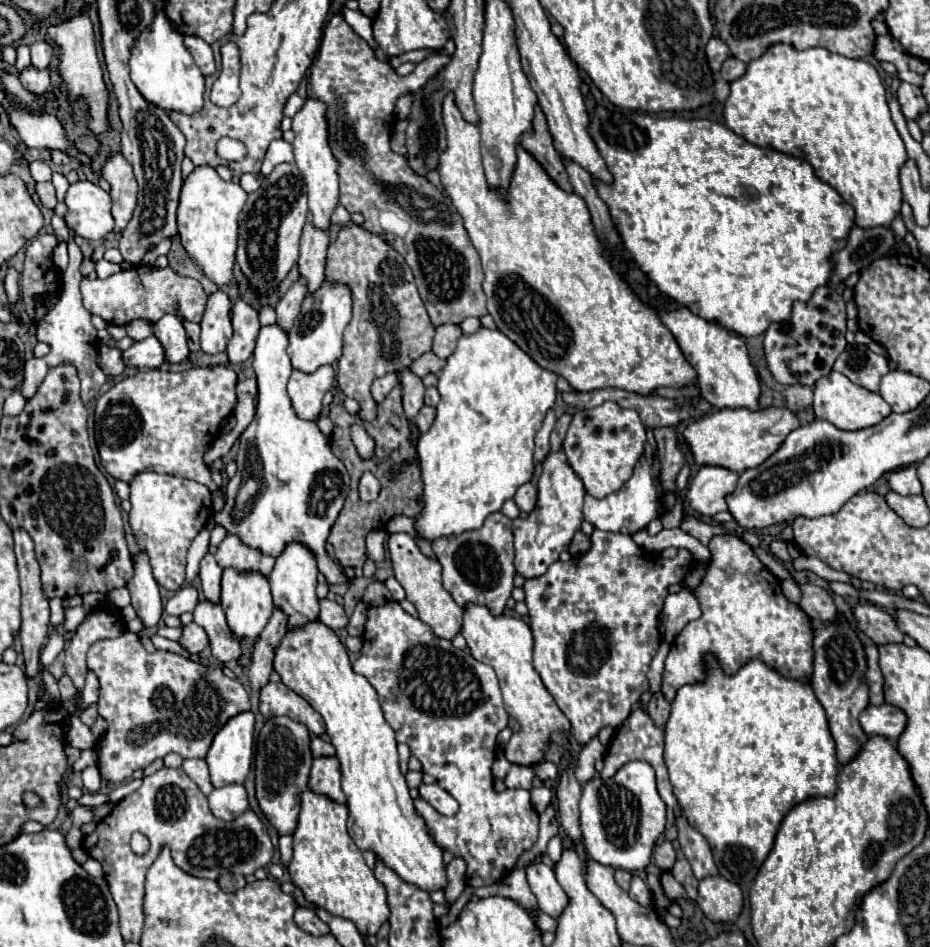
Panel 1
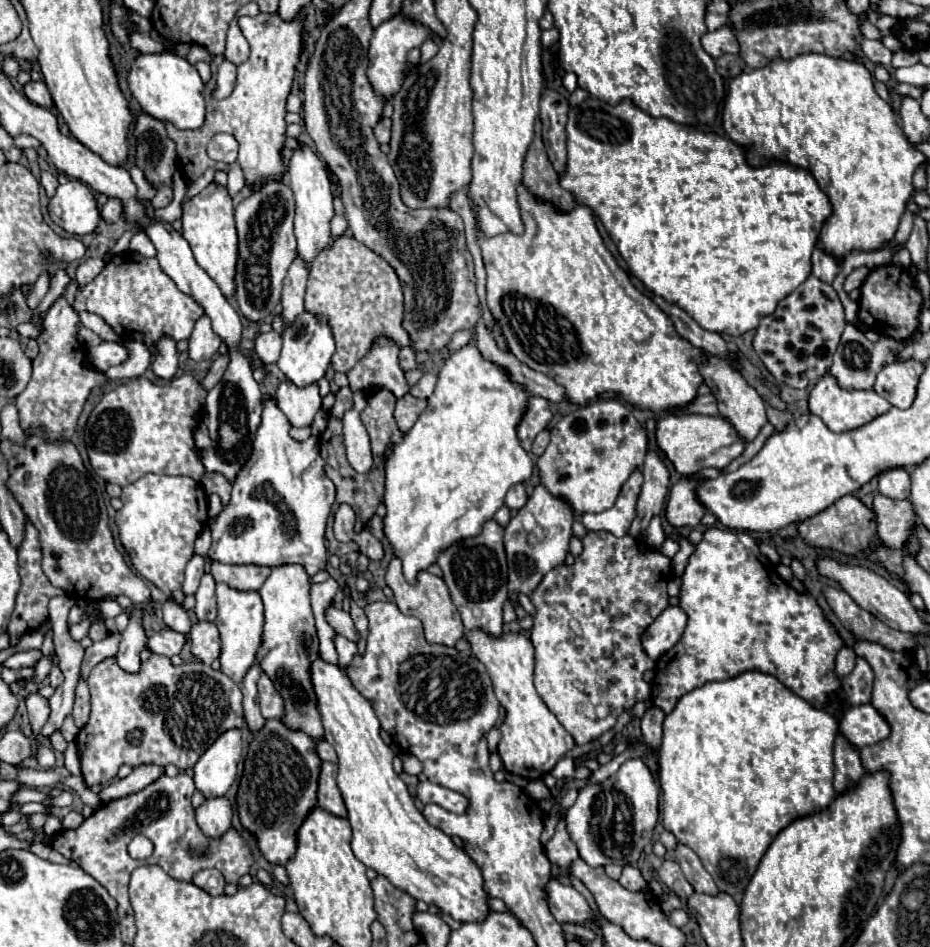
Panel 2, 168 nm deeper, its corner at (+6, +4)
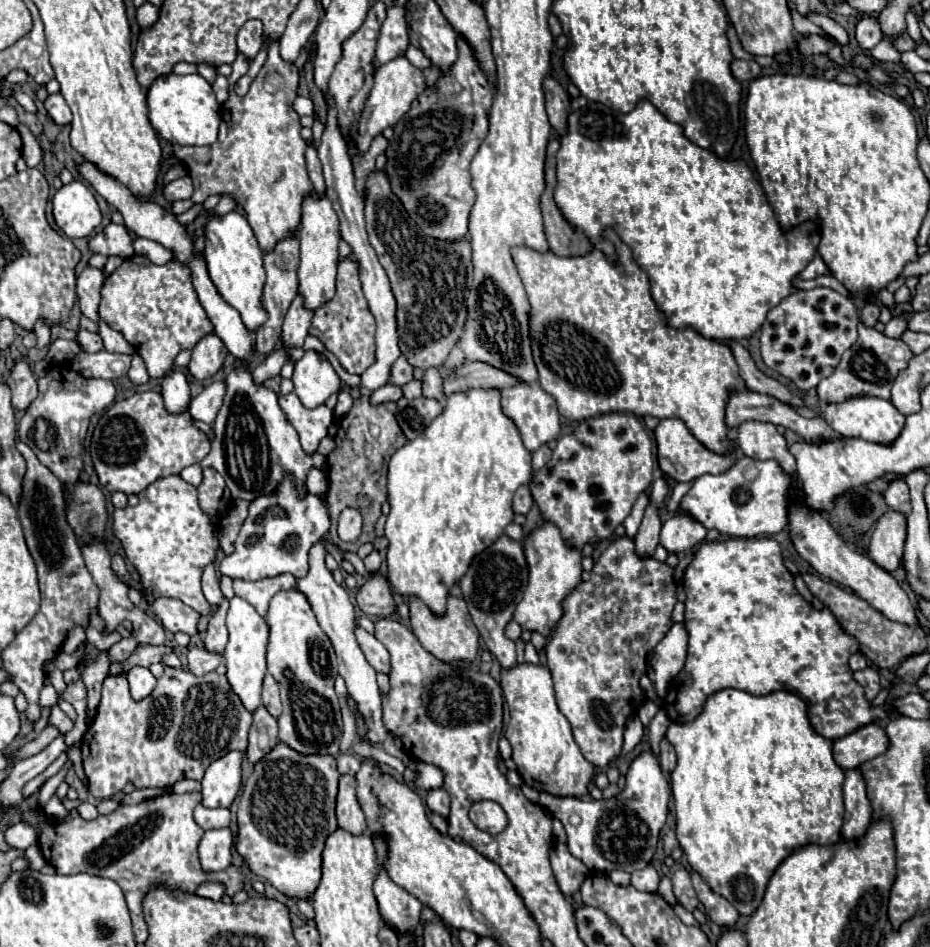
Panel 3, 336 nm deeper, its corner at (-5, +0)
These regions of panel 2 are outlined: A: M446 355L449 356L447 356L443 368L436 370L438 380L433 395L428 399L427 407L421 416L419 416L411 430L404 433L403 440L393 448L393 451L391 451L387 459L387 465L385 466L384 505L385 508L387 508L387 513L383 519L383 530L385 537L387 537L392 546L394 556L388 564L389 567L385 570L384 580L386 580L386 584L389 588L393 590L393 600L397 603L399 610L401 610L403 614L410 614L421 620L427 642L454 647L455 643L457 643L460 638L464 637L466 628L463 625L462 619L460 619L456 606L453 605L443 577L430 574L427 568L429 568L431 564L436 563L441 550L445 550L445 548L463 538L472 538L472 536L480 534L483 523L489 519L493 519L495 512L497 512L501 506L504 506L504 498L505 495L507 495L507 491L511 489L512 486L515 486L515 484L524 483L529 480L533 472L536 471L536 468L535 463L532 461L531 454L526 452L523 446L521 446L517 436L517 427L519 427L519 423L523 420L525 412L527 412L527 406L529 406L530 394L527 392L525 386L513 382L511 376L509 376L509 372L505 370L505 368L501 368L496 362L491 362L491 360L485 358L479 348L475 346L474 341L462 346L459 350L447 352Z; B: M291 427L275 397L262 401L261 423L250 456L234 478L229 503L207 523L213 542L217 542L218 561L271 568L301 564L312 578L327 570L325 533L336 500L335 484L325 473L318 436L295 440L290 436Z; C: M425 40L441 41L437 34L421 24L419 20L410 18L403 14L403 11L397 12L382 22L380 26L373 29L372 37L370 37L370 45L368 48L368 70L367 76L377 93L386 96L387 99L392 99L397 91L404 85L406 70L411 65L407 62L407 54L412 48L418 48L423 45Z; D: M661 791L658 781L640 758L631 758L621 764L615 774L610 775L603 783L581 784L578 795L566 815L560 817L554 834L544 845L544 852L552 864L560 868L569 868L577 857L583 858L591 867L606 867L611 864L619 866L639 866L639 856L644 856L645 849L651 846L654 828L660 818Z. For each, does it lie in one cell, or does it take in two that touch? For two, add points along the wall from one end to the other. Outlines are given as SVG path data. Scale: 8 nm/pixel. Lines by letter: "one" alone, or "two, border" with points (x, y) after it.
A: two, border (394, 555), (401, 560), (402, 574), (410, 583), (415, 580), (421, 569), (426, 570)
B: one
C: one
D: two, border (565, 816), (568, 834), (575, 843), (579, 856)

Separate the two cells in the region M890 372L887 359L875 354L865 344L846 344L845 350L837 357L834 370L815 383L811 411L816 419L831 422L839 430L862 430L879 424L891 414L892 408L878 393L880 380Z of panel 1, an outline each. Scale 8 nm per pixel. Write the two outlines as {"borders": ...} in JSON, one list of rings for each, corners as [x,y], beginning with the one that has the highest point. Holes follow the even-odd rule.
{"borders":[[[[846,344],[845,350],[837,357],[834,369],[847,376],[853,384],[871,392],[879,393],[880,380],[890,372],[887,359],[875,354],[865,344]]],[[[835,369],[817,381],[813,389],[814,399],[810,410],[813,412],[814,417],[831,422],[839,430],[854,431],[875,426],[883,418],[889,416],[892,411],[891,406],[878,393],[853,384],[847,376],[836,372]]]]}

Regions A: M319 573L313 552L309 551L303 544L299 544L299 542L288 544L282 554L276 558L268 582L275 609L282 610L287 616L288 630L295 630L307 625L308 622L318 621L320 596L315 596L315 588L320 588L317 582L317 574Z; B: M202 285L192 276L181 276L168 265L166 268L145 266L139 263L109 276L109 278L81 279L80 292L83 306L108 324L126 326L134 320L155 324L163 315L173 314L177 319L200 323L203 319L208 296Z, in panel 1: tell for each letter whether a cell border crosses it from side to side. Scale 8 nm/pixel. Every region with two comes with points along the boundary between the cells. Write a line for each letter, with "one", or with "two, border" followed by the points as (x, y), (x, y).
A: one
B: one

